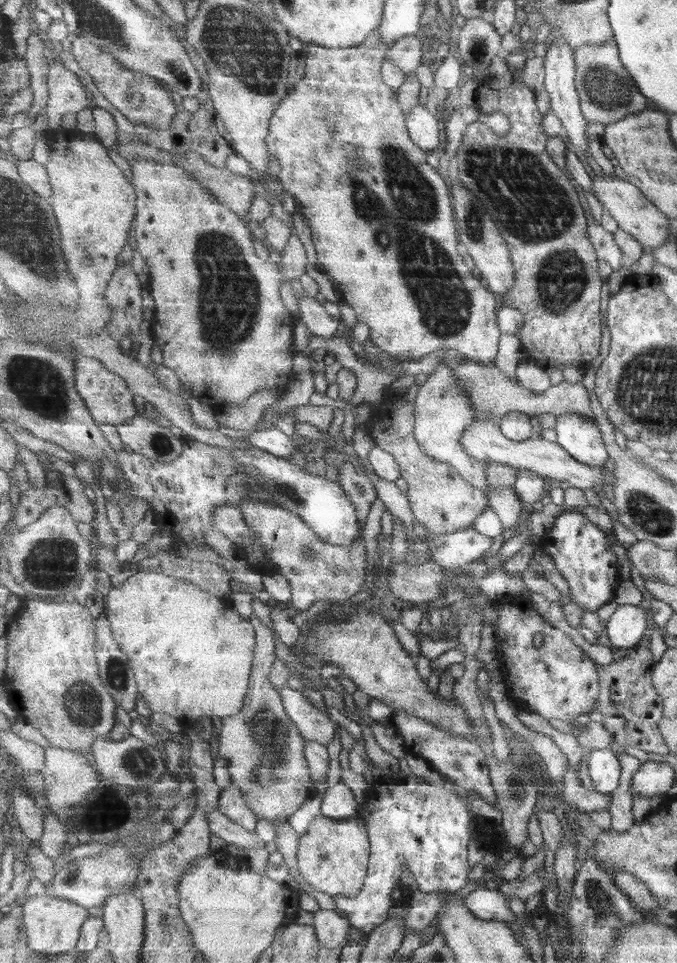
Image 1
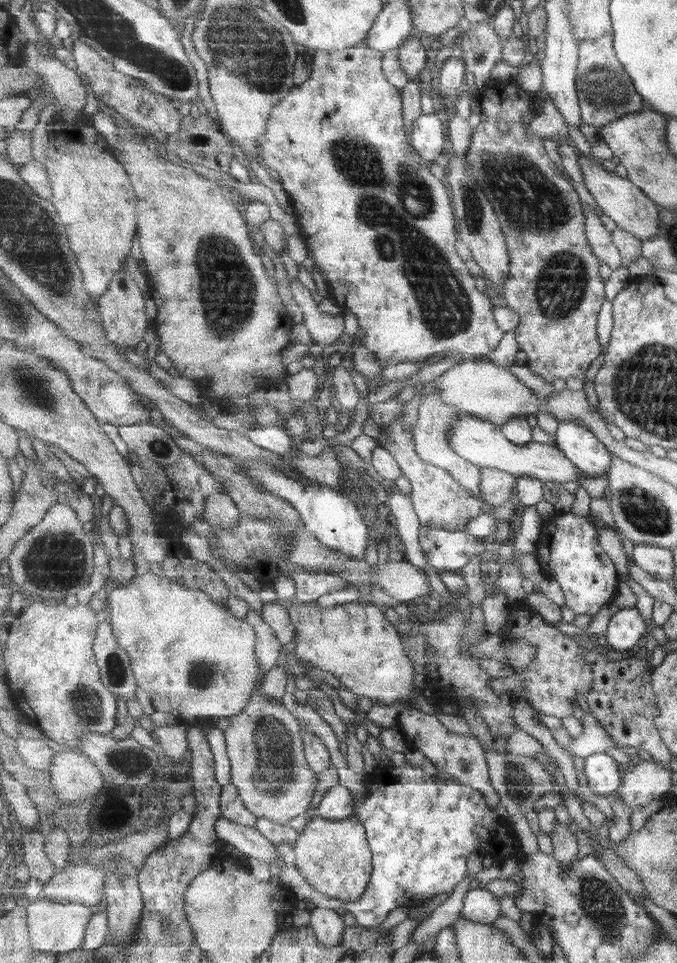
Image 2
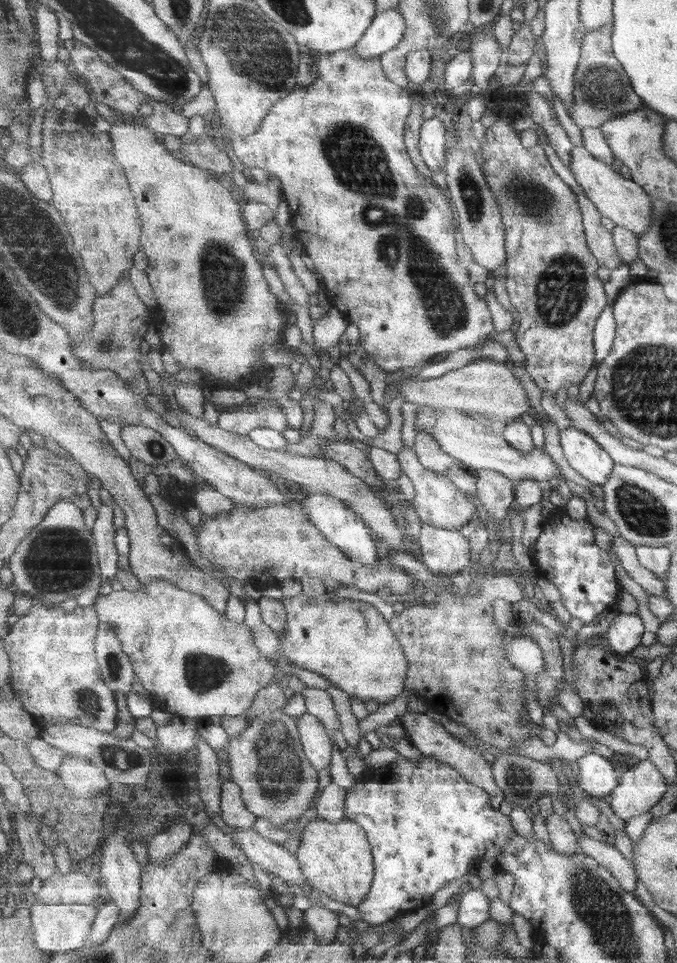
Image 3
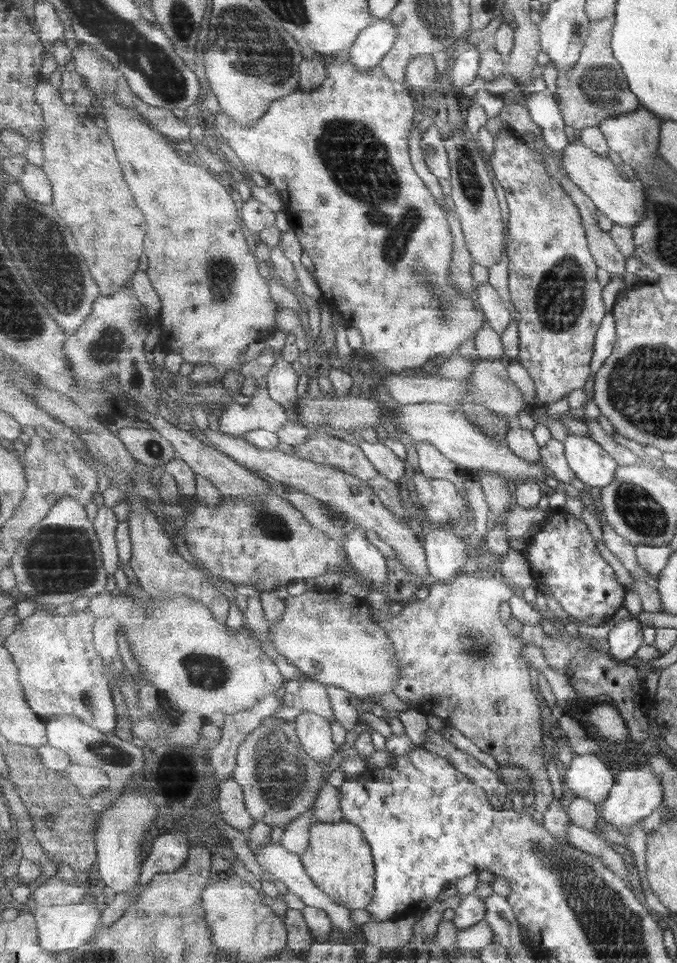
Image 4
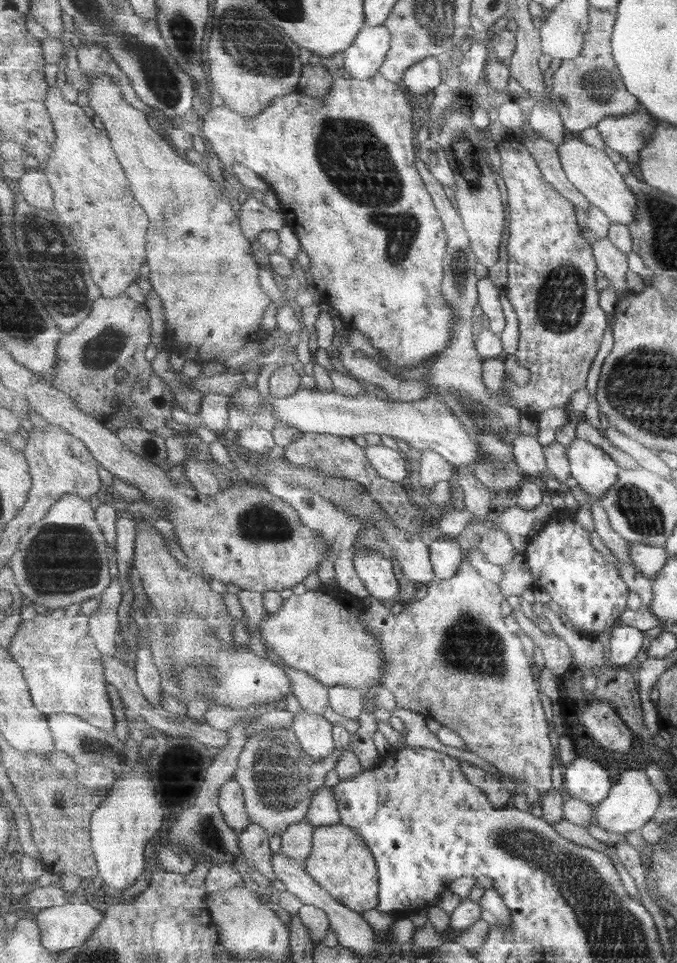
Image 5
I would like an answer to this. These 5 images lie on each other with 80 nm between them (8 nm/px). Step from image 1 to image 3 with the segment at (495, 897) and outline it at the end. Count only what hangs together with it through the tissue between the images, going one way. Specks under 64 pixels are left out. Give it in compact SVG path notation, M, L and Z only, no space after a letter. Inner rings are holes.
M472 890L462 896L458 923L464 929L472 930L491 919L491 901L483 890Z

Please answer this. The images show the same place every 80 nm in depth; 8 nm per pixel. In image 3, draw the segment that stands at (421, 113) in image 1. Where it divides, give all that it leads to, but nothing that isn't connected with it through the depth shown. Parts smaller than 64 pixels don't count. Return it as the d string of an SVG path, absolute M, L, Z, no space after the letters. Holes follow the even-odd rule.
M435 115L422 124L420 151L427 166L435 172L444 171L448 155L447 130L442 119Z

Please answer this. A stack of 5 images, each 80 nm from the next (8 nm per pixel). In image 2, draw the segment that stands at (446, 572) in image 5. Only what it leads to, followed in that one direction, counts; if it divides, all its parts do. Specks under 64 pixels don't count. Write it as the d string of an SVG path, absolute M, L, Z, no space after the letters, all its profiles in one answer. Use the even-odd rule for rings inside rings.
M421 525L419 542L430 566L441 572L460 572L478 554L483 557L485 544L465 531L450 531Z

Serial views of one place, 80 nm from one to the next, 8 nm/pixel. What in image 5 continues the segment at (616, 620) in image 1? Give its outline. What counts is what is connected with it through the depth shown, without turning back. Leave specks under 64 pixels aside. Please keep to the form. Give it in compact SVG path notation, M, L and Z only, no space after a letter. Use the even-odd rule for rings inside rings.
M618 626L608 633L609 663L617 667L631 664L645 646L645 634L633 626Z

